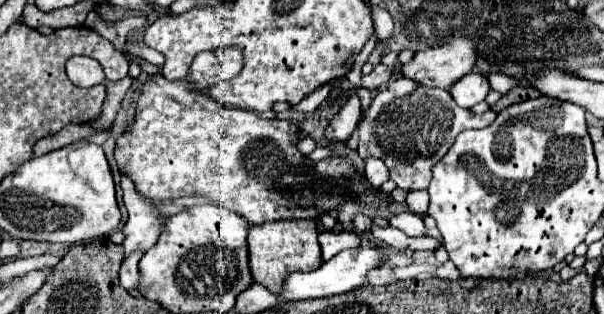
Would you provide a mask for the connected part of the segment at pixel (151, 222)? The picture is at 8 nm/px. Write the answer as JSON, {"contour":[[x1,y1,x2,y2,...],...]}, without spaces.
{"contour":[[123,174,121,176,121,188,123,188,123,202,125,202,125,208,129,212,129,220,123,228,123,234,125,234,125,240,123,240,123,260,141,250,141,252,147,252,155,242,157,242,157,232,161,232,161,222,163,222,163,216,157,214,155,206,143,202,137,192,135,192,135,186,133,180]]}

